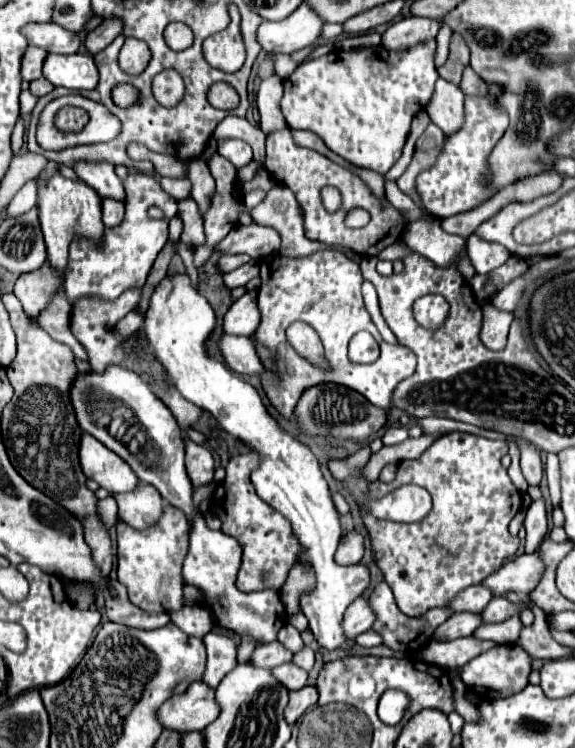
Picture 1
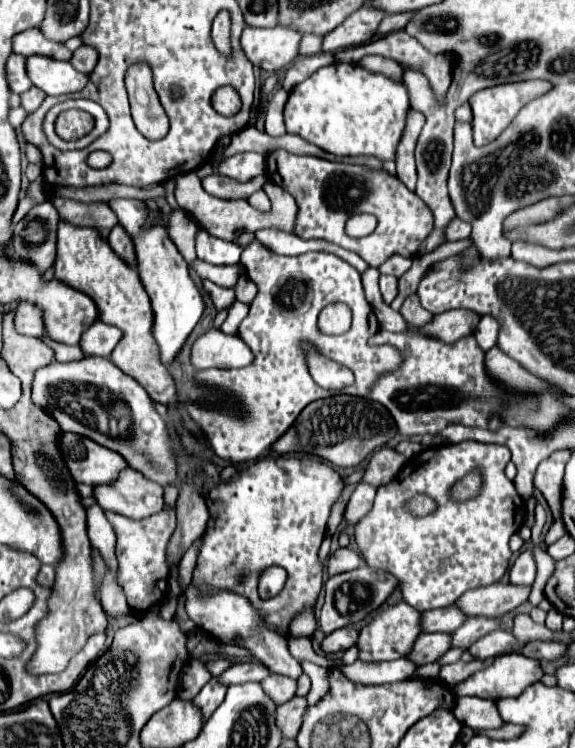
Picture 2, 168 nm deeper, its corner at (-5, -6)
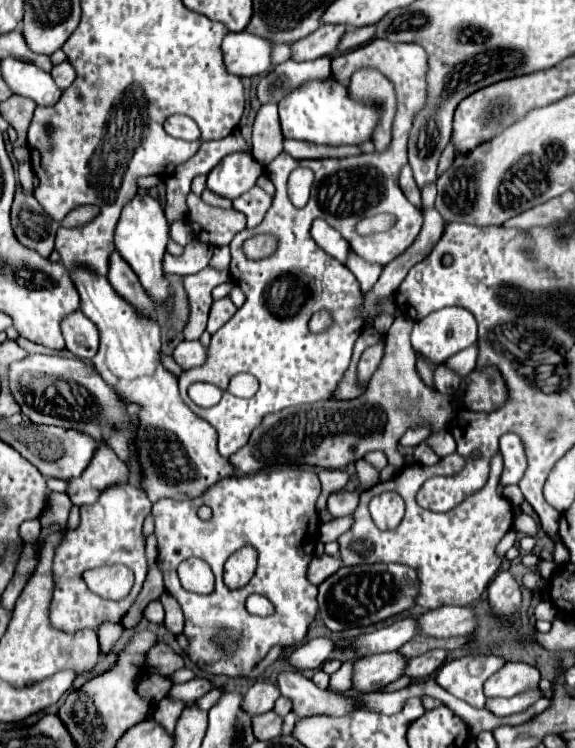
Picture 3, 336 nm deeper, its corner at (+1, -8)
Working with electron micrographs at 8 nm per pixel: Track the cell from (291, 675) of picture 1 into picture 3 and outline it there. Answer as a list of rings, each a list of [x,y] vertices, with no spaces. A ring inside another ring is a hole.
[[[254,682],[250,690],[244,694],[244,710],[248,714],[264,714],[274,708],[280,690],[268,682]]]

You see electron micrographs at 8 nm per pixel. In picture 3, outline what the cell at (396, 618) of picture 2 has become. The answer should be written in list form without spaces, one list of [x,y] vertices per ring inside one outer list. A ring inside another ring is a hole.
[[[354,660],[344,662],[344,664],[340,666],[340,670],[330,676],[330,684],[328,684],[330,690],[346,692],[346,690],[352,688],[352,680],[350,680],[350,678],[352,678],[352,662],[354,662]]]

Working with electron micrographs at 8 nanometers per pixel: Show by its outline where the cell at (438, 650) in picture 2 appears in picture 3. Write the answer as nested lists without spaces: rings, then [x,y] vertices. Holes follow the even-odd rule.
[[[398,652],[388,654],[374,654],[368,658],[354,660],[352,670],[352,690],[356,692],[376,692],[378,688],[386,686],[388,682],[400,678],[404,672],[404,664],[408,658],[400,656]]]

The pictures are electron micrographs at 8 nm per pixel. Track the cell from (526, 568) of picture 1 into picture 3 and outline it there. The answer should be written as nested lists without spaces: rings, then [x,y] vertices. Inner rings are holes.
[[[442,606],[420,616],[420,632],[434,638],[466,636],[474,628],[474,608],[466,606]]]

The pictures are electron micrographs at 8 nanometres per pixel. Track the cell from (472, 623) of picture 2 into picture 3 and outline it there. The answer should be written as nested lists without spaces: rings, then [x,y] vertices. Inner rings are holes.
[[[430,650],[422,656],[410,658],[404,668],[404,676],[410,676],[414,680],[422,680],[422,678],[432,676],[444,664],[446,654],[448,654],[446,650]]]

